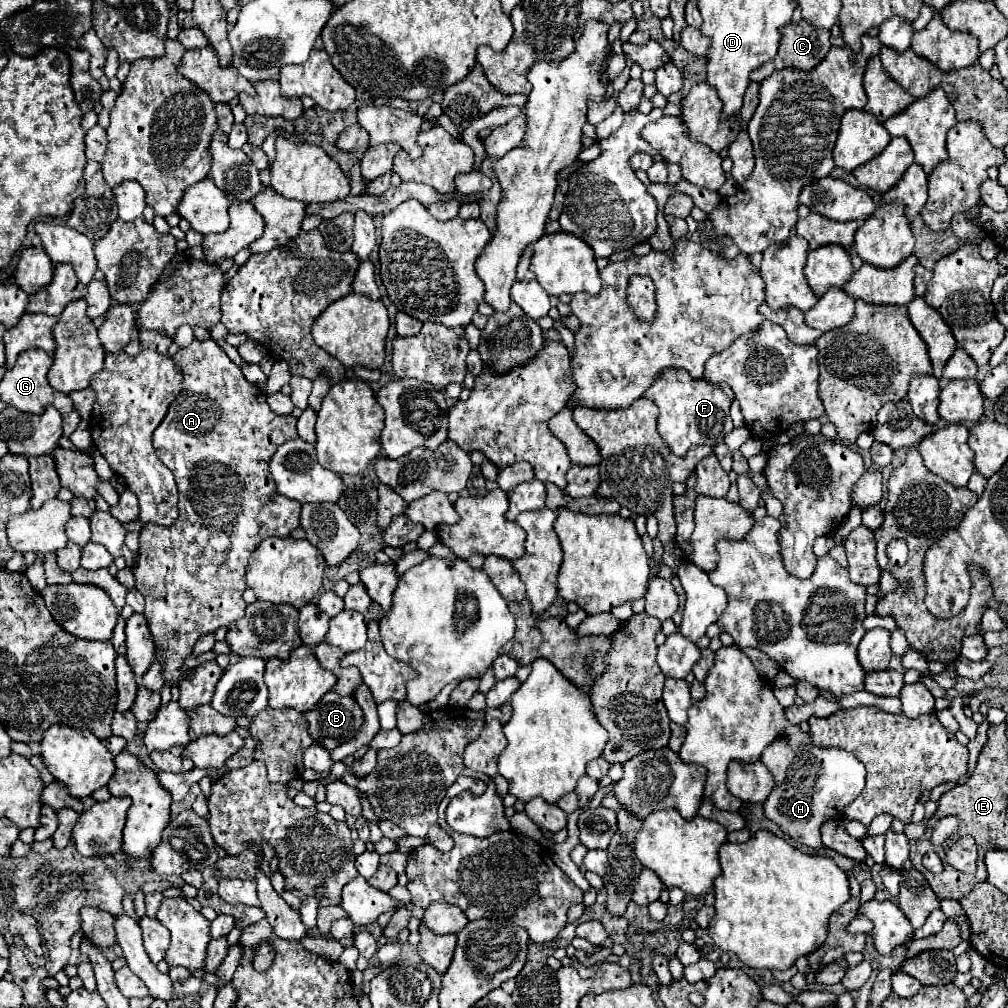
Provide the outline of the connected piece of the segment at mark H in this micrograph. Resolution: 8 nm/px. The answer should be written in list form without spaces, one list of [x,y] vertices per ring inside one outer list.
[[[780,738],[780,742],[772,742],[772,746],[764,750],[760,762],[766,764],[776,778],[776,786],[764,802],[766,818],[778,824],[780,830],[798,844],[816,850],[822,848],[820,826],[828,820],[842,820],[844,808],[862,792],[866,780],[866,768],[862,762],[842,748],[810,746],[806,754],[792,750],[788,742]]]

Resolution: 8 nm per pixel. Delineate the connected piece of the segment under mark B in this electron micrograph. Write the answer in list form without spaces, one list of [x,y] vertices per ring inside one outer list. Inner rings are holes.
[[[334,690],[324,694],[316,708],[306,712],[304,718],[308,722],[308,734],[326,750],[334,750],[350,740],[362,726],[362,710],[356,700],[342,698]]]

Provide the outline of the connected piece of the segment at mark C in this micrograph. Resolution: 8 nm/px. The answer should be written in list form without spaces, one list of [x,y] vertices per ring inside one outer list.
[[[800,20],[798,24],[788,24],[782,30],[782,40],[776,58],[756,68],[752,72],[752,80],[762,82],[784,68],[808,72],[826,58],[830,48],[830,30],[814,28],[806,20]]]

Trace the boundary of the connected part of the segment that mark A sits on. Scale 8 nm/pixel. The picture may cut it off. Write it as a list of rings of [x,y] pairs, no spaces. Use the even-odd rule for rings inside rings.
[[[194,340],[190,346],[180,348],[180,352],[178,352],[178,366],[182,370],[182,392],[176,396],[176,400],[168,408],[162,424],[156,428],[156,432],[154,432],[154,448],[158,452],[158,458],[172,470],[172,474],[176,478],[178,492],[180,492],[180,502],[178,502],[180,516],[178,516],[178,520],[170,528],[164,528],[164,526],[144,526],[142,528],[142,534],[140,534],[140,554],[138,554],[136,566],[132,568],[134,578],[136,578],[136,590],[146,600],[144,616],[148,618],[148,626],[150,626],[150,632],[154,634],[156,648],[162,650],[164,676],[166,676],[166,682],[170,682],[170,684],[178,684],[180,680],[184,680],[186,674],[182,674],[182,662],[184,662],[186,656],[192,654],[192,648],[194,648],[194,644],[196,644],[196,640],[200,636],[210,634],[210,632],[214,632],[220,626],[230,626],[232,622],[236,622],[236,620],[240,620],[244,616],[246,602],[242,600],[242,592],[246,588],[244,574],[246,574],[246,568],[248,568],[250,554],[268,536],[290,536],[290,532],[300,526],[300,510],[302,510],[302,506],[298,502],[292,502],[288,498],[280,498],[276,494],[276,486],[272,486],[272,474],[268,470],[268,462],[270,462],[272,454],[276,452],[276,448],[280,444],[292,440],[292,438],[298,438],[298,434],[296,434],[296,418],[294,416],[278,416],[278,414],[274,414],[270,410],[268,402],[266,402],[266,396],[256,396],[258,388],[244,378],[242,370],[226,356],[226,352],[214,340],[204,340],[204,342]]]

